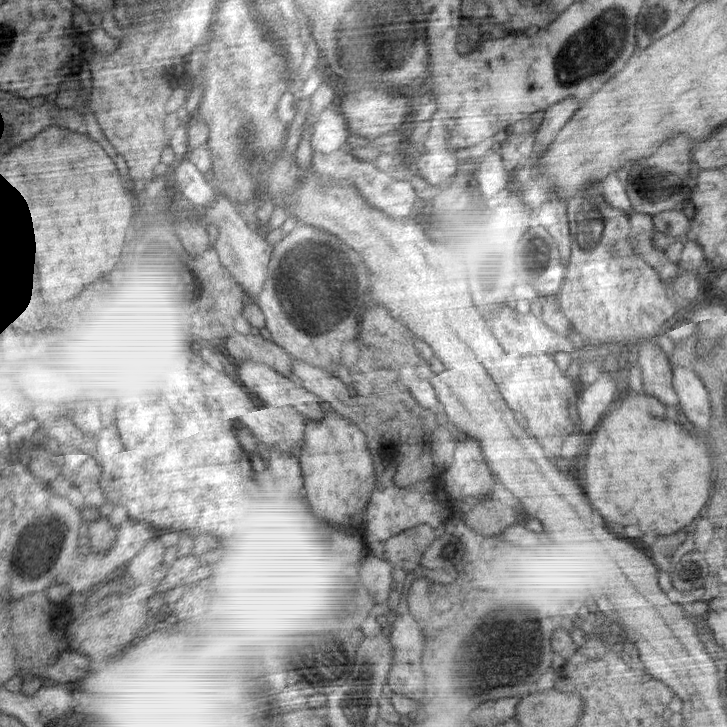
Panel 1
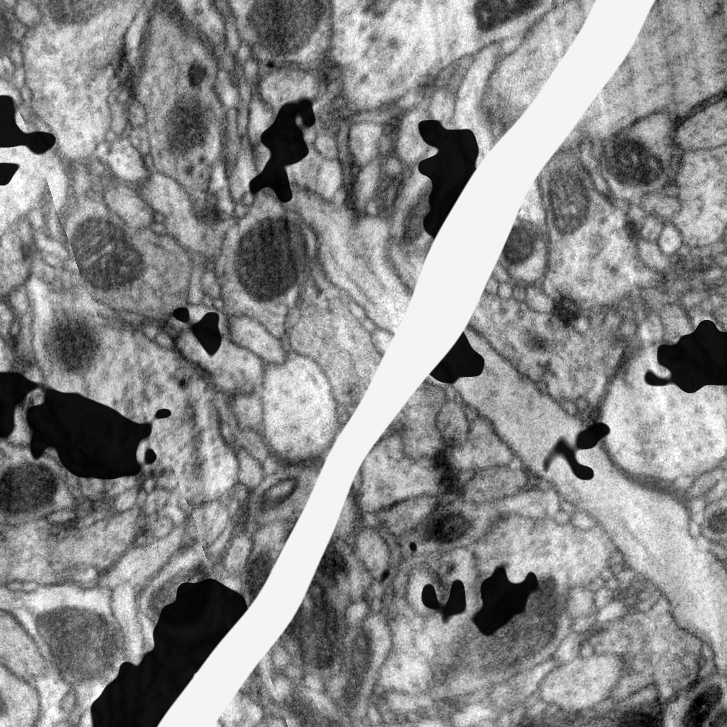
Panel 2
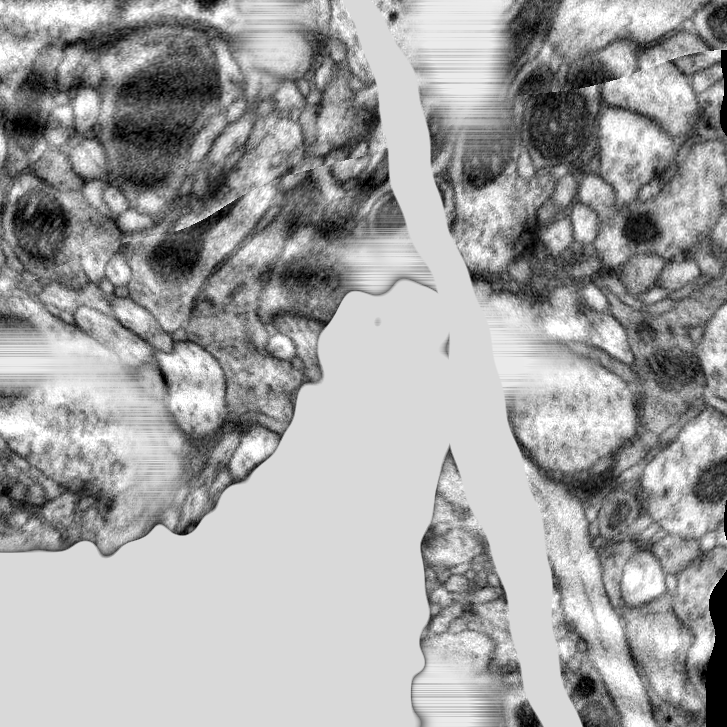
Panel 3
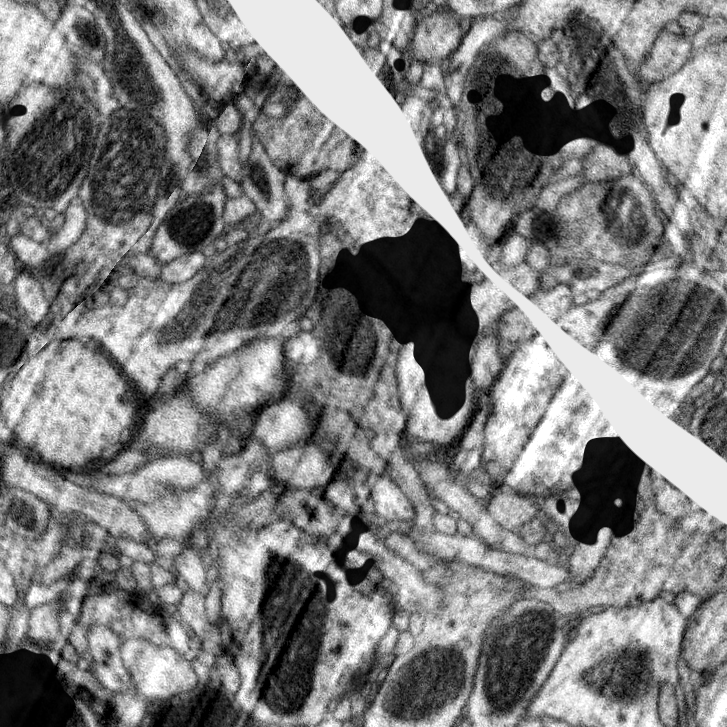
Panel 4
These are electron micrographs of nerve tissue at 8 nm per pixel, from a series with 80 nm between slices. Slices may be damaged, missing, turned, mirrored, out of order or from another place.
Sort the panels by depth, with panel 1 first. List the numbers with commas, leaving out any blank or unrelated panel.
1, 2, 3, 4

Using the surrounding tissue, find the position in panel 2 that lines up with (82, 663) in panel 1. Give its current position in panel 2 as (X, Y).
(77, 568)

